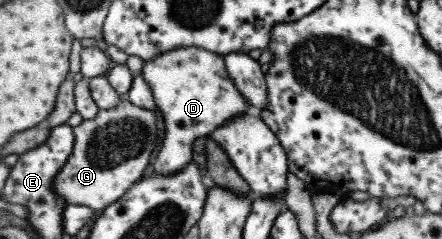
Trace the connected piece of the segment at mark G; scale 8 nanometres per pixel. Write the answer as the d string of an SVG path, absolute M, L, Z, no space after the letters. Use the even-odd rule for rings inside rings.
M125 97L116 108L100 109L96 118L83 119L74 130L75 150L55 179L55 191L68 205L107 209L144 178L158 146L158 116Z

